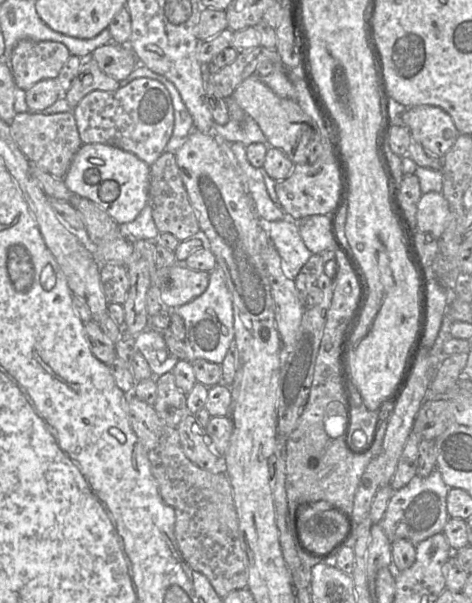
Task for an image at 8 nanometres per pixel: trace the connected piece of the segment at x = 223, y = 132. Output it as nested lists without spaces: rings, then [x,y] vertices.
[[[247,114],[243,121],[229,120],[225,125],[213,121],[212,133],[221,141],[240,142],[246,147],[253,143],[268,144],[259,125]]]

